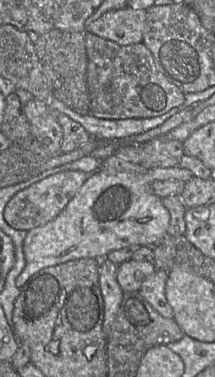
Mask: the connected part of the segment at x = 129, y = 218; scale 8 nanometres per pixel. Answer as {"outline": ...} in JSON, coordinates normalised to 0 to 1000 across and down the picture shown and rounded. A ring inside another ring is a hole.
{"outline":[[[837,440],[791,446],[693,448],[679,459],[637,464],[609,459],[498,462],[470,451],[414,462],[409,475],[321,533],[288,562],[228,592],[144,607],[107,642],[116,708],[74,737],[74,761],[102,764],[121,748],[186,716],[377,684],[493,684],[530,663],[605,650],[712,655],[781,621],[791,568],[735,523],[702,504],[702,488],[726,477],[879,480],[902,464]]]}

